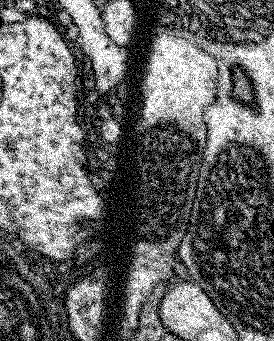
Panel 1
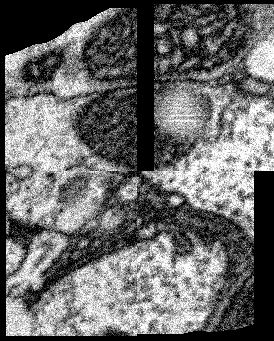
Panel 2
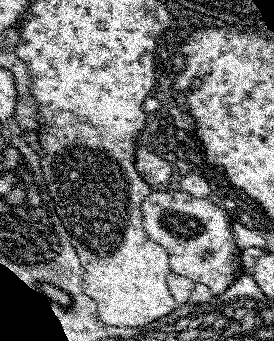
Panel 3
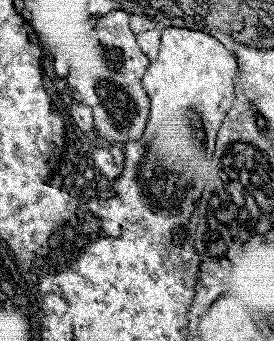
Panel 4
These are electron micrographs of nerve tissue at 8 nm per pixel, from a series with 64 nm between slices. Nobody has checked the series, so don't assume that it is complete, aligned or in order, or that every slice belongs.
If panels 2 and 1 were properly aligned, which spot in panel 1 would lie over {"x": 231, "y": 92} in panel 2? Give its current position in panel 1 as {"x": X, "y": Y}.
{"x": 158, "y": 262}

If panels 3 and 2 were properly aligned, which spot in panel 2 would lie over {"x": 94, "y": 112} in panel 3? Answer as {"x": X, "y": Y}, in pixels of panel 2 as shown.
{"x": 222, "y": 153}

